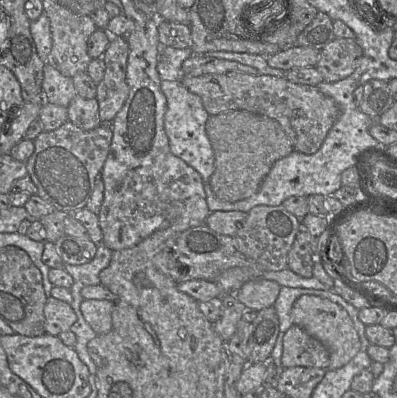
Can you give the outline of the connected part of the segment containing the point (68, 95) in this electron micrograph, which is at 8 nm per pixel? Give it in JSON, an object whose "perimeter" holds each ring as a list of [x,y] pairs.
{"perimeter":[[[47,62],[43,69],[42,88],[46,102],[66,108],[77,95],[72,78],[62,75]]]}

